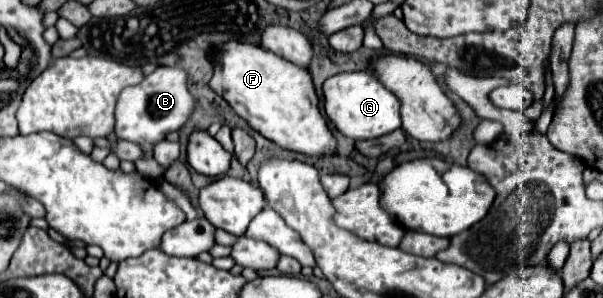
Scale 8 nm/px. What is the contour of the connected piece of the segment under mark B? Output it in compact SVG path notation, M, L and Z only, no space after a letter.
M158 66L140 84L126 88L116 106L116 134L122 140L138 142L148 156L152 156L152 146L168 132L180 130L196 108L196 98L188 92L188 74L182 68Z

